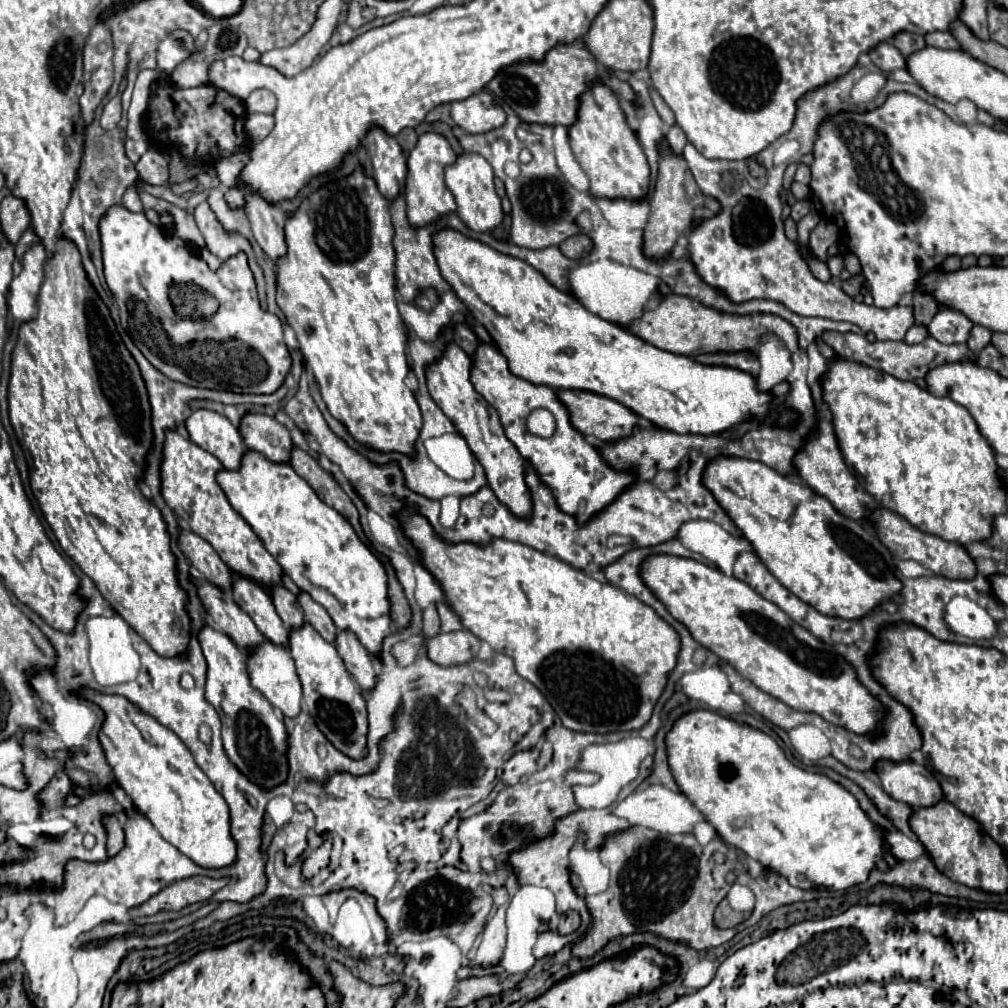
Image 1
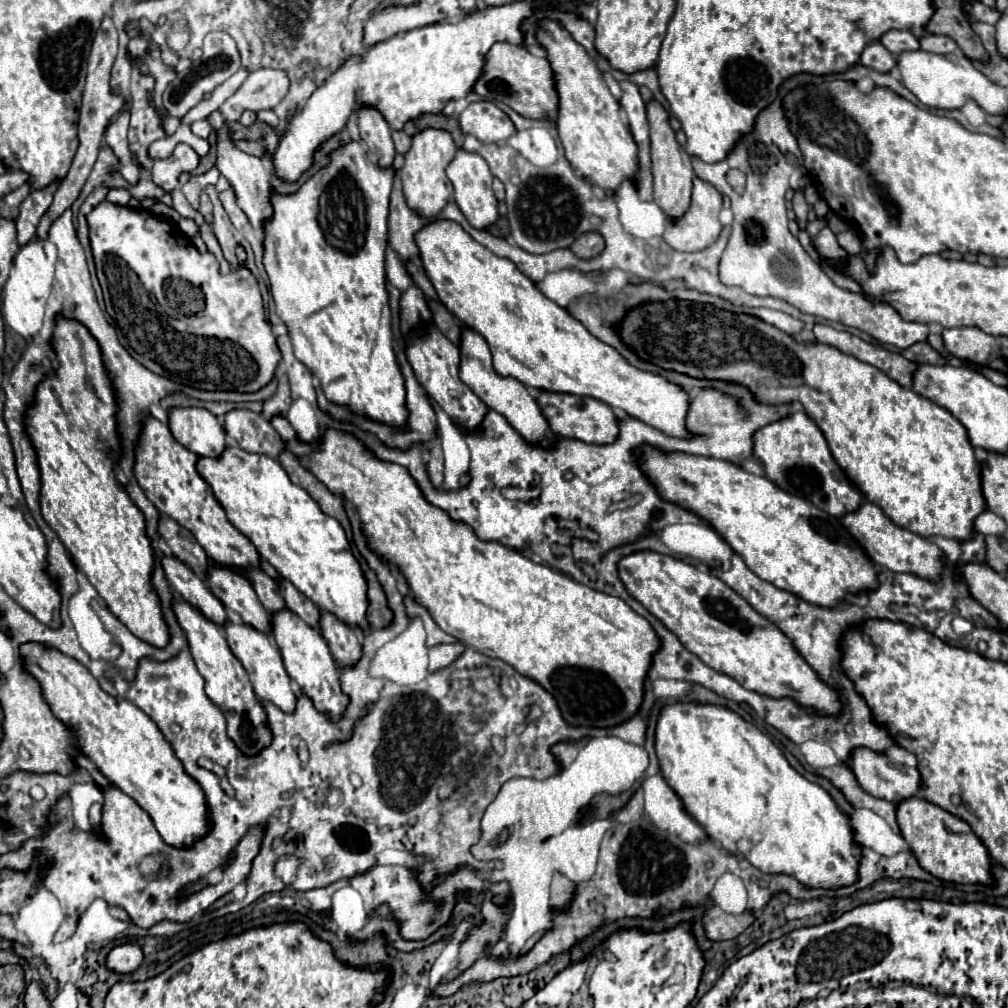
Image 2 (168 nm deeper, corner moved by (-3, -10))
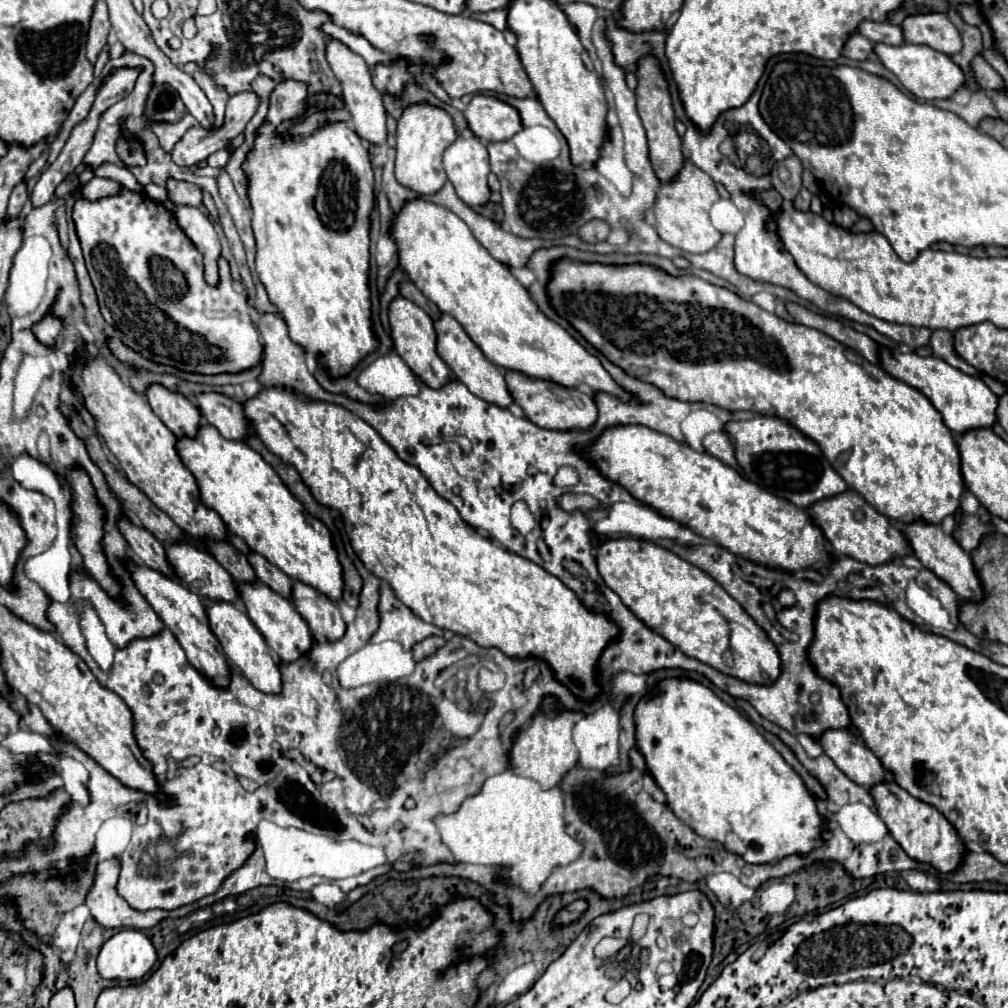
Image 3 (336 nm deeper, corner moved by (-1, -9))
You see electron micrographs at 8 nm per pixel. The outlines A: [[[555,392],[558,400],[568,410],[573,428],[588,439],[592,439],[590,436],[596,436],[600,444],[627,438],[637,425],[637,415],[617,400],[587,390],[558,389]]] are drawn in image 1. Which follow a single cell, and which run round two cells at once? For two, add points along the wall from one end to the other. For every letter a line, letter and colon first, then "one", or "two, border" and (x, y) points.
A: one

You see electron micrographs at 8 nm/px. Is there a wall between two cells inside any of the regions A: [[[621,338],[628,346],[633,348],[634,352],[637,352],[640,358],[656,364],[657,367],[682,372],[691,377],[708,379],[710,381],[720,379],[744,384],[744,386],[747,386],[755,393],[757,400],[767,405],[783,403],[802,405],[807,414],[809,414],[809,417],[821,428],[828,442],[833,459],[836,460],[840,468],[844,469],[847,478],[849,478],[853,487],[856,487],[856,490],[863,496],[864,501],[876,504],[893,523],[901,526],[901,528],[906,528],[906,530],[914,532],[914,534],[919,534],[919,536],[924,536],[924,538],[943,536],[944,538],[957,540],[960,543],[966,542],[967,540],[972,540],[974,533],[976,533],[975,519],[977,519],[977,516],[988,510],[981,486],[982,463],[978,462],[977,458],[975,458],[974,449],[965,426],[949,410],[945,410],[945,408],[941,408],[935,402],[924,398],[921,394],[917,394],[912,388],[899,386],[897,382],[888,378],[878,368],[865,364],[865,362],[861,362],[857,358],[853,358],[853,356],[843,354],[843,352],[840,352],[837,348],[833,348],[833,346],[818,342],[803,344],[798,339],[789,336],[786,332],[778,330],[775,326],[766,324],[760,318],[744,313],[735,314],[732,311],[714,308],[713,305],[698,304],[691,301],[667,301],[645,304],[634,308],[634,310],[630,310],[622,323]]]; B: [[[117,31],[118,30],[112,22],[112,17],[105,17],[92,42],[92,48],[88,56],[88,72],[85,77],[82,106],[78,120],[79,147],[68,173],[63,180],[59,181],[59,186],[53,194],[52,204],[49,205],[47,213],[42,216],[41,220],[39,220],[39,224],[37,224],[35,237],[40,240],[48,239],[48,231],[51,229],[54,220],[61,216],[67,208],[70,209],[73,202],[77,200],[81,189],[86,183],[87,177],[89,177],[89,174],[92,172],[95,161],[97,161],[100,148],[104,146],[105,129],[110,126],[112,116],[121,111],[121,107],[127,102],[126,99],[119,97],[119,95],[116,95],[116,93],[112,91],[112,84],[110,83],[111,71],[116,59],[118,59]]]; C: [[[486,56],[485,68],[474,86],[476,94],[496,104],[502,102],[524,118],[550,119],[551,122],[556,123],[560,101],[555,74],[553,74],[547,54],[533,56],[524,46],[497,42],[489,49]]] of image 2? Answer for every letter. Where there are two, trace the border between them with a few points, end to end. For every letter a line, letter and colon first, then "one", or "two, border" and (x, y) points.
A: one
B: one
C: one

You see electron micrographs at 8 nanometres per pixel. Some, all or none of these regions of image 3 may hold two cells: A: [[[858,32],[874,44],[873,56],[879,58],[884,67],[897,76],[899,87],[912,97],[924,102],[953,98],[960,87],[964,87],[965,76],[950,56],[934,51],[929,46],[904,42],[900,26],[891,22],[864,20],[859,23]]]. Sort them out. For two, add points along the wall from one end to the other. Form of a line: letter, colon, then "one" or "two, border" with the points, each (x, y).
A: two, border (903, 42), (897, 45), (886, 44), (881, 41), (874, 44)

